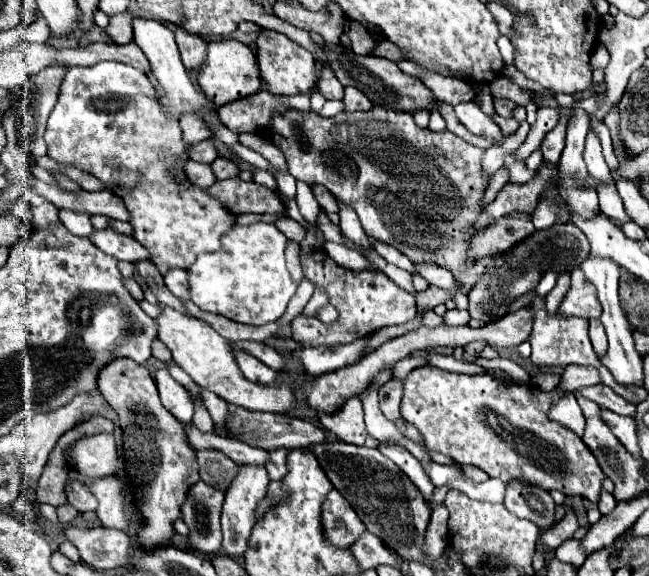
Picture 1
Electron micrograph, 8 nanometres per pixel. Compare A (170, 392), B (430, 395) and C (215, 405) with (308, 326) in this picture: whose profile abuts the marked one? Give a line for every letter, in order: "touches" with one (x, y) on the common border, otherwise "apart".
A: apart
B: apart
C: apart

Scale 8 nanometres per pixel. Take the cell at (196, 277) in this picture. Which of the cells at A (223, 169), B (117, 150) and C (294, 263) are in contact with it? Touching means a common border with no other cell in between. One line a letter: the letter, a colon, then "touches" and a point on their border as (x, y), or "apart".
A: apart
B: touches (211, 251)
C: touches (286, 265)

